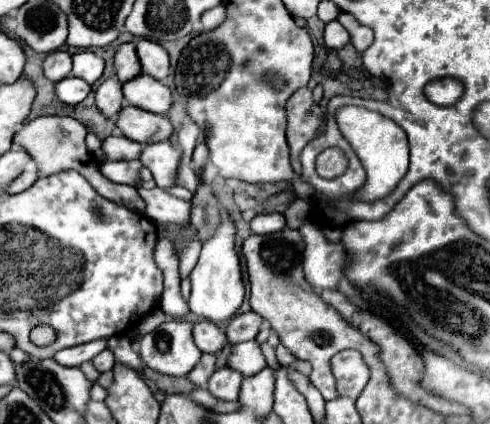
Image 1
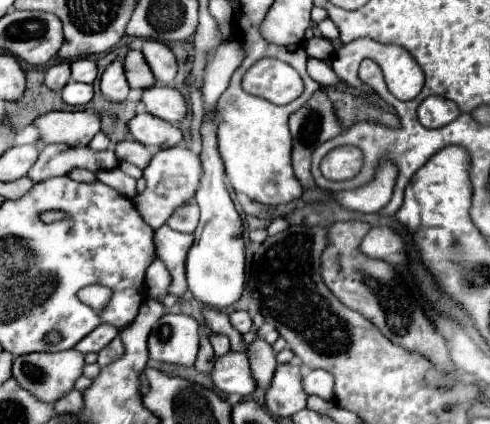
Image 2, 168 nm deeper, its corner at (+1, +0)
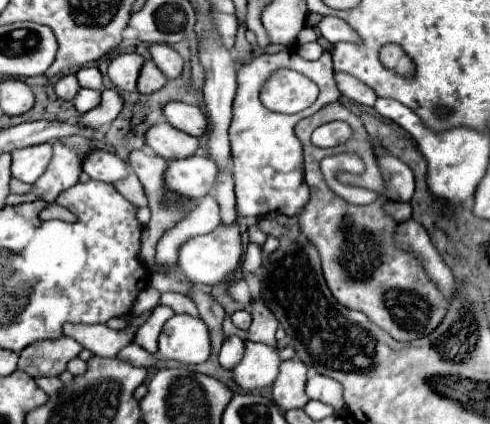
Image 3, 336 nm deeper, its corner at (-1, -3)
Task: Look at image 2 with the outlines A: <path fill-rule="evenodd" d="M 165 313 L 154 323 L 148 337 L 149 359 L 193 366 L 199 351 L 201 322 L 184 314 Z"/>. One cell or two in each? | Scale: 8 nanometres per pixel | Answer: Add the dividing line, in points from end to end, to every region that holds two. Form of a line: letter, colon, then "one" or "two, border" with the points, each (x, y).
A: one

